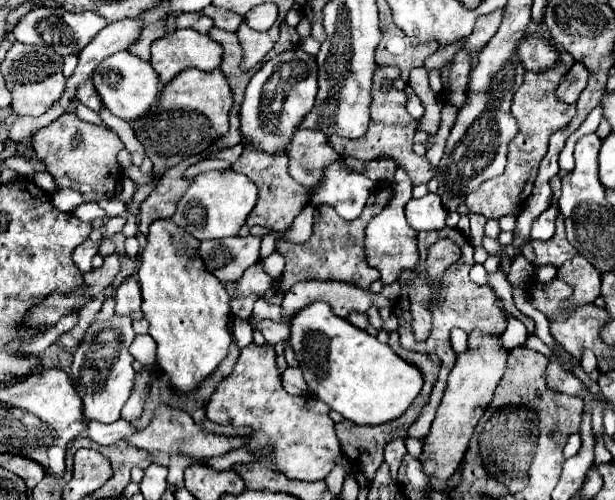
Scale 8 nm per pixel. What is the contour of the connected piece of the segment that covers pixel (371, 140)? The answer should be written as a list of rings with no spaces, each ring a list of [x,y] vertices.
[[[379,66],[373,74],[373,86],[371,88],[371,124],[369,124],[369,130],[365,132],[365,136],[361,136],[359,140],[347,140],[347,138],[341,138],[337,134],[331,134],[327,136],[329,144],[333,150],[337,150],[341,156],[353,156],[357,160],[373,160],[373,158],[391,158],[399,168],[403,168],[413,186],[417,184],[427,184],[433,176],[435,176],[435,168],[427,162],[427,158],[423,156],[417,156],[413,152],[413,134],[417,132],[417,126],[419,126],[419,120],[411,118],[405,110],[405,92],[403,90],[383,90],[383,80],[393,80],[399,76],[399,70],[397,68],[387,68],[387,66]]]

